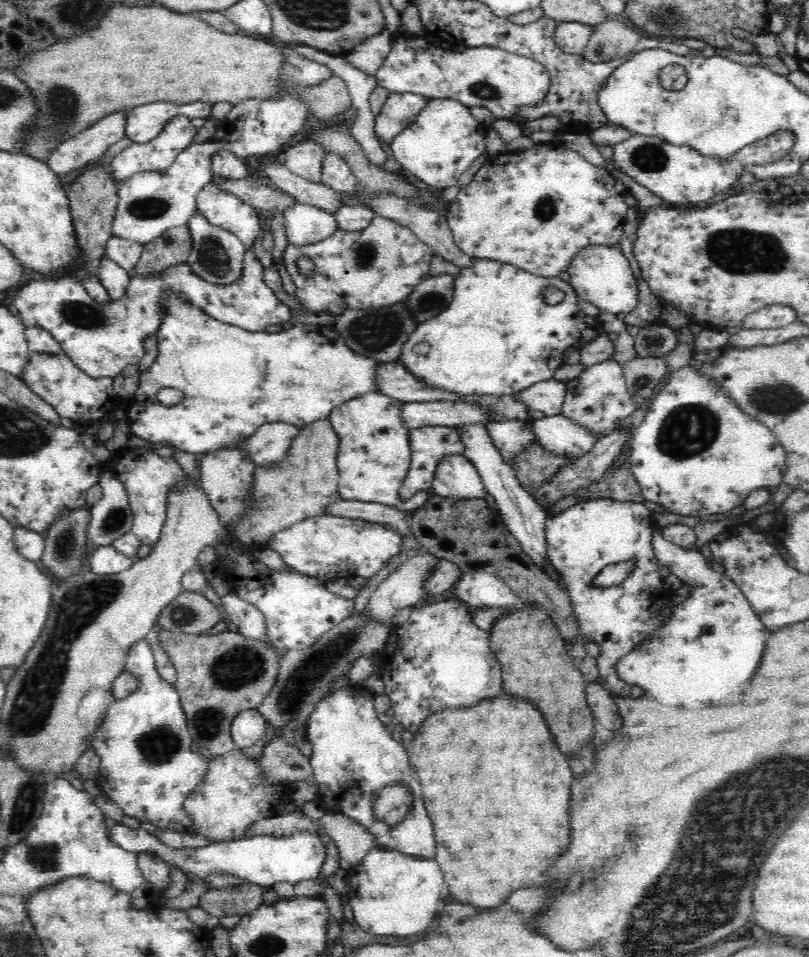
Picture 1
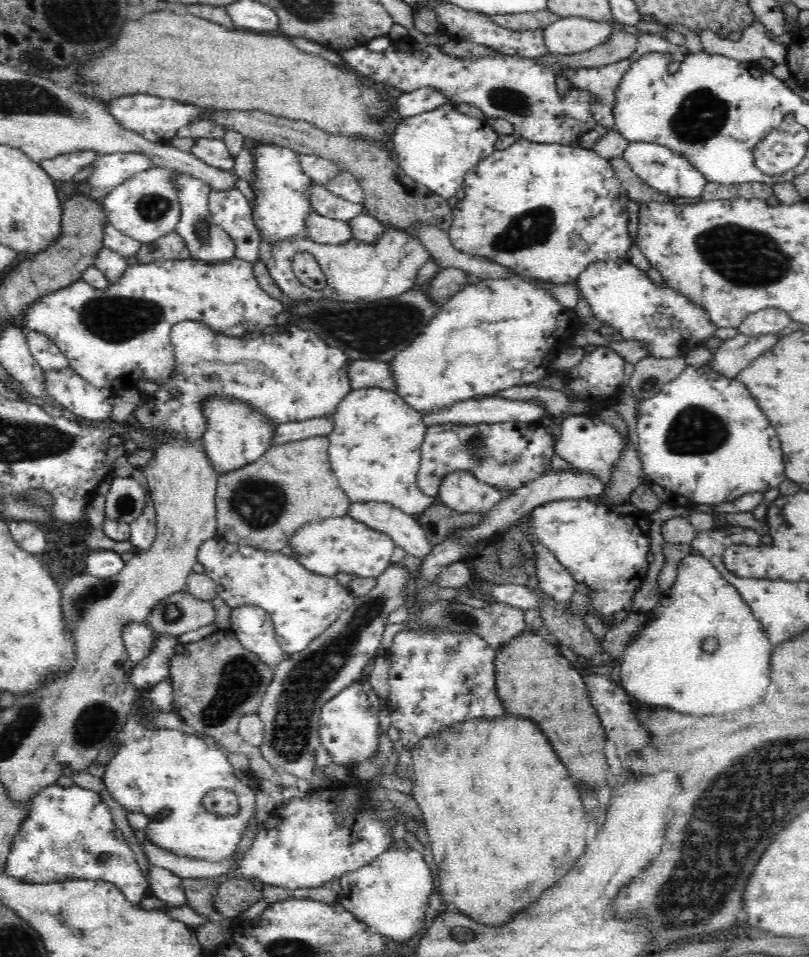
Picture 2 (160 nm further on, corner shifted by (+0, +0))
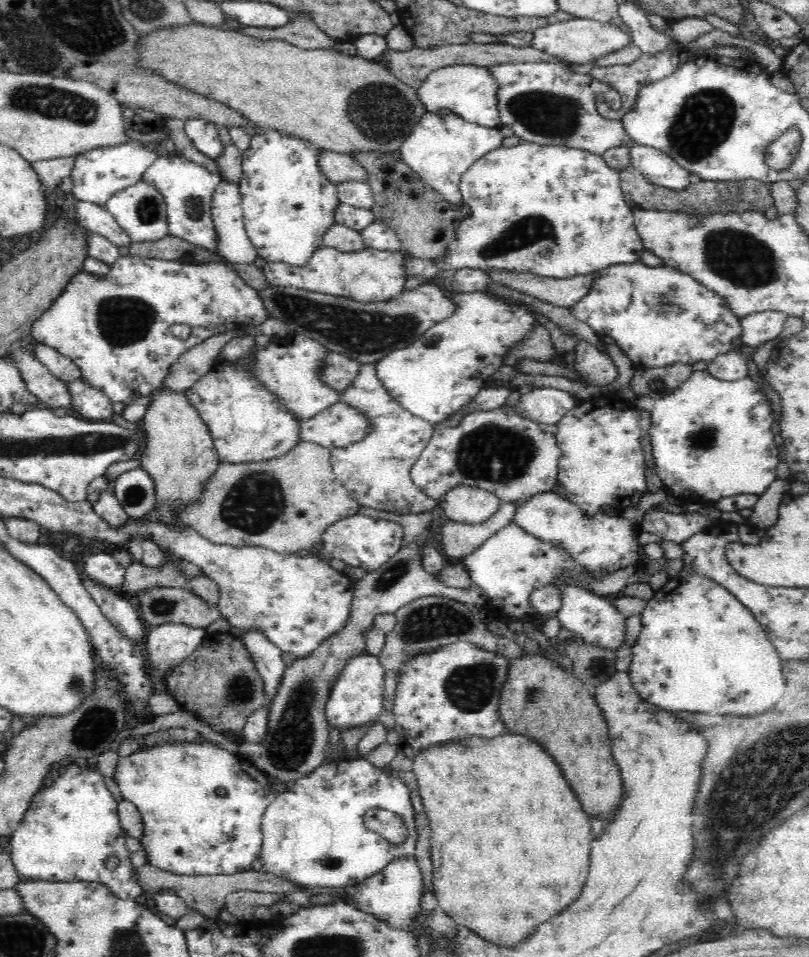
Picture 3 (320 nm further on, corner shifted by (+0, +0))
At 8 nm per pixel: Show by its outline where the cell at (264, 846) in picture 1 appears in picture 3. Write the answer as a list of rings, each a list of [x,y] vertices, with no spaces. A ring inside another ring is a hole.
[[[338,758],[320,764],[307,776],[294,781],[290,791],[276,795],[266,807],[261,820],[263,871],[313,890],[343,890],[362,884],[395,860],[415,857],[418,829],[410,793],[410,788],[399,777],[393,776],[391,770],[374,766],[365,758]],[[369,808],[384,808],[402,816],[408,829],[404,844],[392,845],[381,834],[364,825],[364,814]]]

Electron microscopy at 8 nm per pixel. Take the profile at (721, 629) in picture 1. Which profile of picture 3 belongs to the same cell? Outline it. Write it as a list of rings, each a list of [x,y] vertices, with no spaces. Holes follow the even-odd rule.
[[[680,571],[674,577],[670,577],[667,583],[656,591],[651,600],[646,603],[645,609],[641,612],[642,630],[640,636],[633,646],[633,661],[629,666],[634,688],[639,692],[639,696],[645,701],[662,706],[664,710],[672,712],[706,712],[706,714],[738,714],[738,716],[756,716],[768,712],[784,694],[786,678],[782,676],[782,660],[778,658],[774,646],[770,644],[766,631],[762,630],[762,625],[754,618],[754,615],[742,605],[742,603],[730,594],[724,587],[714,583],[714,581],[702,575],[690,575],[688,571]]]

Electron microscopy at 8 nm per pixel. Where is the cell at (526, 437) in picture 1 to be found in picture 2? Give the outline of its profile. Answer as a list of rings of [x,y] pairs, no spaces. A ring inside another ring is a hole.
[[[549,420],[536,423],[508,421],[494,424],[462,424],[461,422],[430,424],[421,448],[421,463],[417,474],[418,486],[426,496],[438,498],[442,481],[450,473],[468,471],[476,480],[498,489],[501,493],[512,492],[548,473],[547,466],[550,465],[555,452],[552,439],[554,426]]]

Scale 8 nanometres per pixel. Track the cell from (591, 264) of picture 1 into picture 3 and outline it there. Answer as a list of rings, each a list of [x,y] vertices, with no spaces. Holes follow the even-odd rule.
[[[641,261],[616,264],[598,271],[598,280],[591,284],[589,291],[569,308],[571,314],[590,325],[599,336],[613,338],[636,369],[684,363],[692,365],[700,361],[710,366],[718,355],[732,351],[732,342],[742,336],[742,318],[730,309],[728,301],[676,268],[650,267]]]

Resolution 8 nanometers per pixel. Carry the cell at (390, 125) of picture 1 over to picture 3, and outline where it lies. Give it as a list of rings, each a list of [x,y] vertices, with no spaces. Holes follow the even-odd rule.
[[[450,64],[450,66],[434,69],[417,93],[428,112],[436,112],[444,108],[470,123],[488,128],[501,126],[498,83],[492,74],[491,67],[475,64]]]

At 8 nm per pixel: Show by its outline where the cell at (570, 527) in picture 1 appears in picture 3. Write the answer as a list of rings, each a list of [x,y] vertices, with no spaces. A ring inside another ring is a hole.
[[[552,491],[535,494],[520,503],[514,521],[536,538],[561,545],[576,562],[592,572],[620,570],[642,563],[644,560],[642,546],[638,544],[638,539],[634,537],[632,531],[635,525],[638,527],[638,524],[621,516],[608,516],[601,511],[590,519],[576,507],[576,504]]]

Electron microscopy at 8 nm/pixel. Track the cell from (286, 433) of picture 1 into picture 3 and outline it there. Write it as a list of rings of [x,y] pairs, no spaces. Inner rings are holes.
[[[343,397],[316,416],[301,422],[301,440],[316,443],[326,448],[344,448],[363,441],[373,431],[373,420],[355,406],[345,402]]]

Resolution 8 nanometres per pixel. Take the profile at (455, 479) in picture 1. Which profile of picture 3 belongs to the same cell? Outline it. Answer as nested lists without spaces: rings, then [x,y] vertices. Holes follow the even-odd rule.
[[[466,485],[450,489],[439,506],[450,521],[473,525],[489,521],[500,510],[501,500],[492,492]]]

